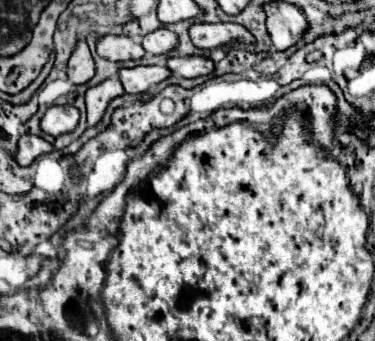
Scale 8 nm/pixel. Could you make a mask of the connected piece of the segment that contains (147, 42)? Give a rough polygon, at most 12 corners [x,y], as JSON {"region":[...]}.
{"region":[[158,28],[142,38],[148,54],[164,54],[178,42],[174,32]]}

